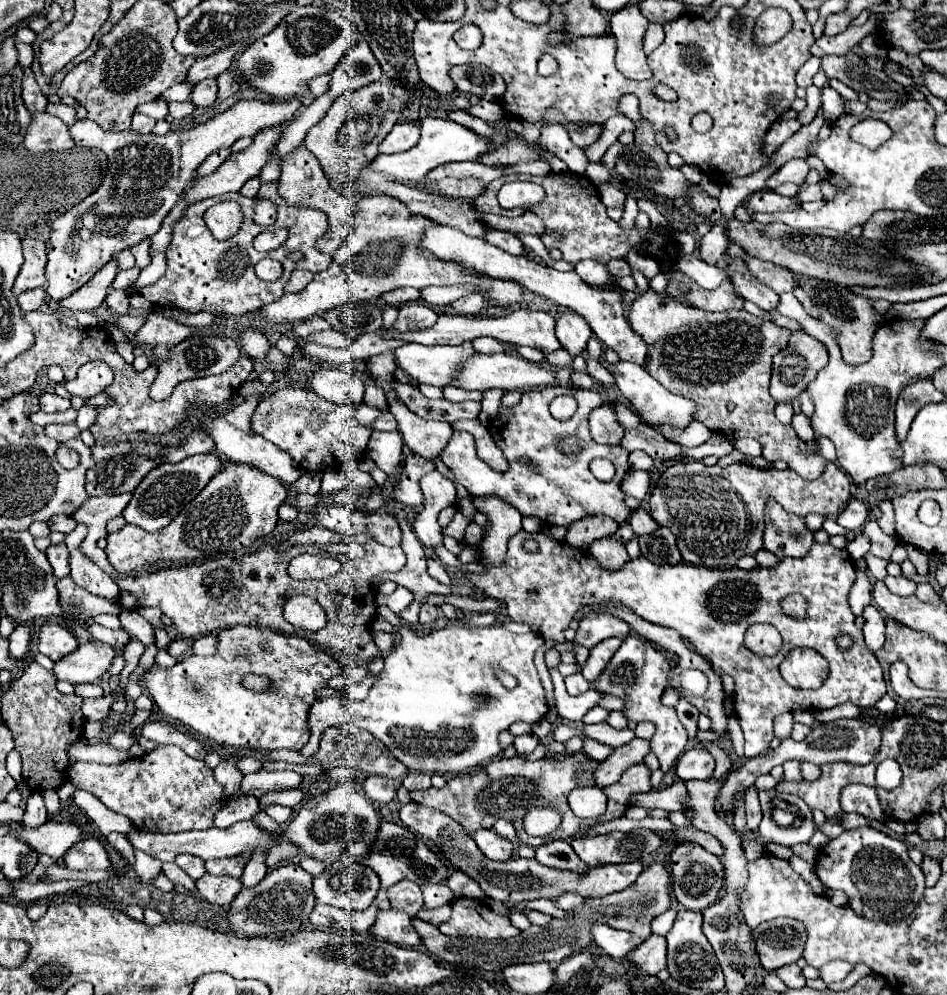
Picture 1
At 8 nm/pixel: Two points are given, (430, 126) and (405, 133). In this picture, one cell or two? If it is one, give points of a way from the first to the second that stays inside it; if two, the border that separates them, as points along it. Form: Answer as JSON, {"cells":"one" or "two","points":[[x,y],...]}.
{"cells":"two","points":[[380,154],[402,153],[403,151],[408,151],[409,149],[415,147],[415,145],[419,143],[419,139],[421,138],[421,128],[419,121]]}

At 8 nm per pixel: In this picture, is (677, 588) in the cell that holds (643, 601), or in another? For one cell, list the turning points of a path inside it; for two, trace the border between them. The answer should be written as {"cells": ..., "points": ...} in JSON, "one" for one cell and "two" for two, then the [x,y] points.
{"cells":"one","points":[[660,588]]}

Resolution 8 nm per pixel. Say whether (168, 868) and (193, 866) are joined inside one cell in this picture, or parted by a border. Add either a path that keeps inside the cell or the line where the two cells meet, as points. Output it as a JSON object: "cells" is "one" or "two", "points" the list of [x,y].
{"cells":"two","points":[[175,862],[191,879],[194,879],[196,882]]}

